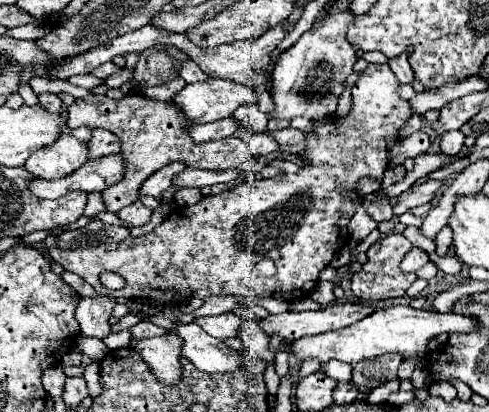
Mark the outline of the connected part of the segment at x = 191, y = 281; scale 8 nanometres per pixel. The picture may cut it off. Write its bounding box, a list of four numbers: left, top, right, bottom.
[49,65,411,304]

